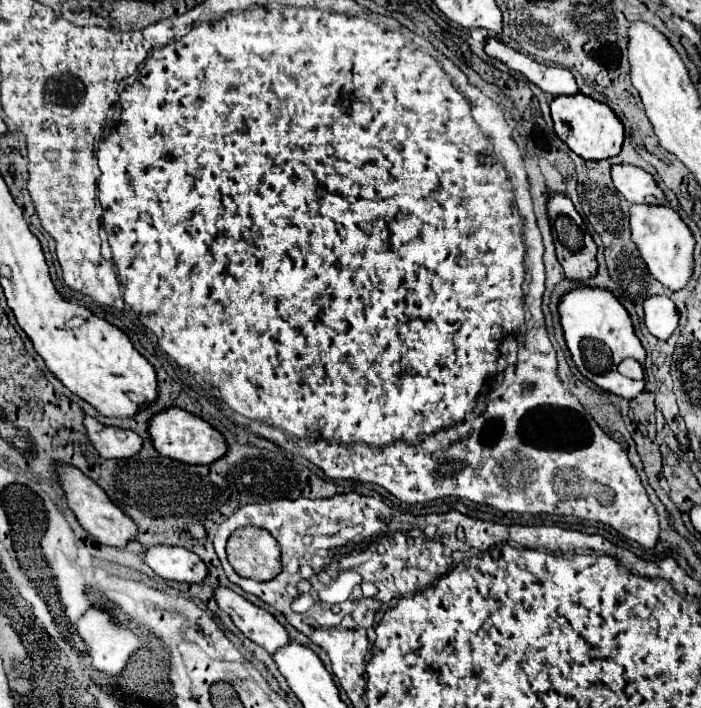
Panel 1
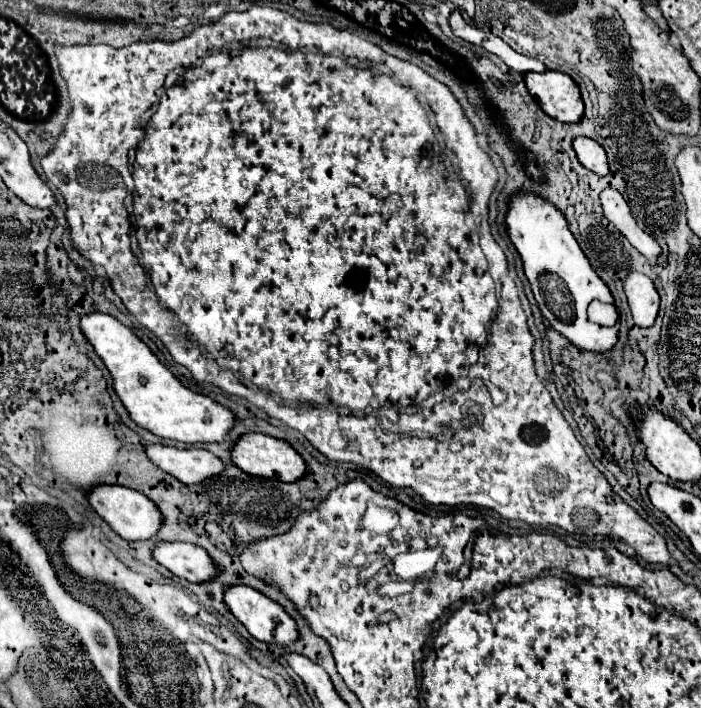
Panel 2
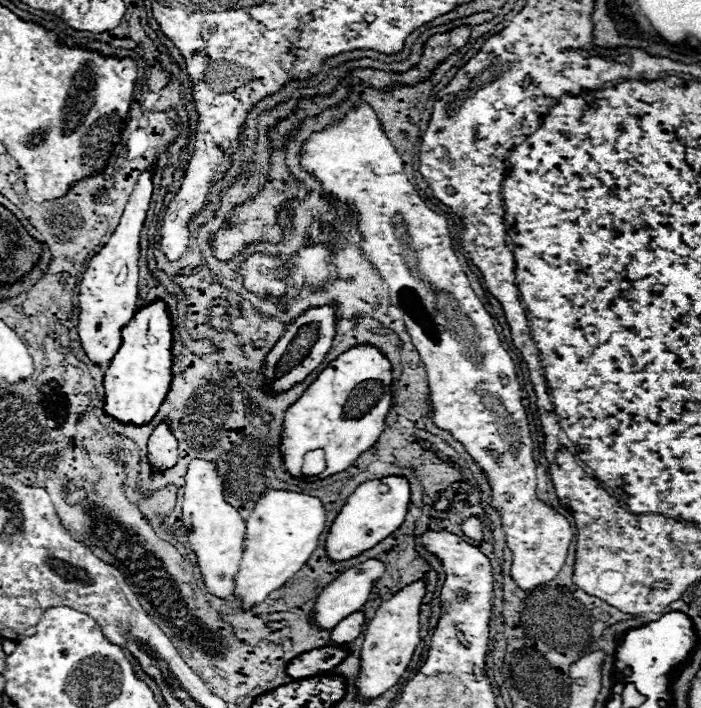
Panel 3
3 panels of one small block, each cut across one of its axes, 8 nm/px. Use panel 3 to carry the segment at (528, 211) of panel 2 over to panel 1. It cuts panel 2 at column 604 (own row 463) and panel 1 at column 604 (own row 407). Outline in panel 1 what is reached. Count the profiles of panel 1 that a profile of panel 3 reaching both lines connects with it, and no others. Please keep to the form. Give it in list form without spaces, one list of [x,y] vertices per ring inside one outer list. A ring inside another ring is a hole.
[[[576,288],[562,298],[562,302],[558,304],[558,312],[564,328],[566,346],[582,376],[586,376],[588,380],[592,380],[596,386],[600,386],[610,394],[616,394],[626,400],[636,398],[644,390],[646,382],[622,376],[618,372],[618,364],[624,358],[634,358],[644,366],[646,350],[642,348],[638,336],[634,334],[632,318],[626,312],[626,308],[606,290]]]

